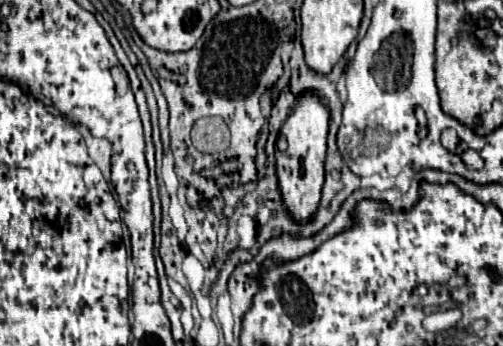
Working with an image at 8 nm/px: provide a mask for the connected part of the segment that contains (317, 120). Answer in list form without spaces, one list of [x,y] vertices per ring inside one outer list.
[[[314,93],[298,97],[296,109],[286,119],[280,135],[286,137],[288,149],[280,153],[276,149],[276,175],[280,185],[282,203],[288,215],[296,223],[310,223],[320,205],[320,191],[324,185],[324,157],[326,157],[326,135],[328,135],[330,111],[318,101]]]

